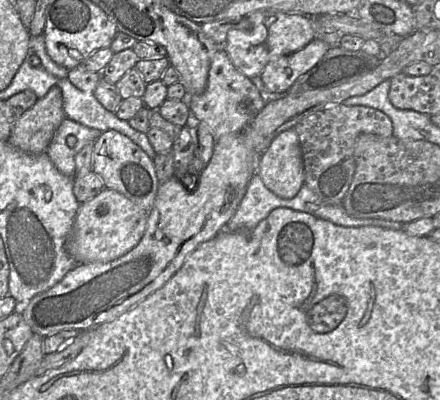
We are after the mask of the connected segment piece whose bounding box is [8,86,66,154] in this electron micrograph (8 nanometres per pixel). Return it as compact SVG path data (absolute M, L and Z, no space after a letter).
M53 86L21 115L8 142L26 153L44 153L65 118L62 91L58 86Z

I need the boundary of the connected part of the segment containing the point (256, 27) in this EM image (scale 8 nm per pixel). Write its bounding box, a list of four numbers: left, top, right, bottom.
[223,10,317,78]

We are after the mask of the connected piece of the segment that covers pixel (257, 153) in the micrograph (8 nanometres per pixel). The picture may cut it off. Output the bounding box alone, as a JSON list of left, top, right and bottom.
[19,126,271,338]

